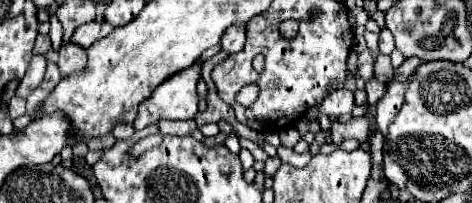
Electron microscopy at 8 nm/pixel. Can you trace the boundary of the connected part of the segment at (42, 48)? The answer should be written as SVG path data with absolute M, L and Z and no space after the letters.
M37 35L37 41L35 41L35 49L33 49L33 53L35 55L47 55L47 53L51 53L51 39L49 39L49 35Z

